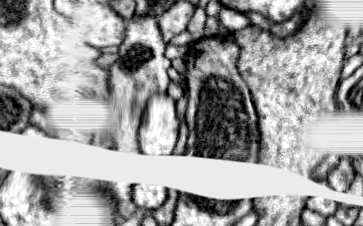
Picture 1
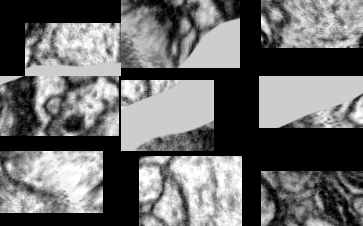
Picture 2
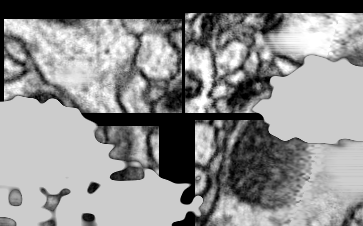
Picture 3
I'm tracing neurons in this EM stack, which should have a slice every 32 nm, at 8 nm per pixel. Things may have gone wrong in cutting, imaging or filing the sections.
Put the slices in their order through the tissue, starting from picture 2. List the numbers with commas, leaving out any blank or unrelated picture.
2, 1, 3

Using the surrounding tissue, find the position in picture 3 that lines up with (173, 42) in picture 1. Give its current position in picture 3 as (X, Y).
(225, 79)

